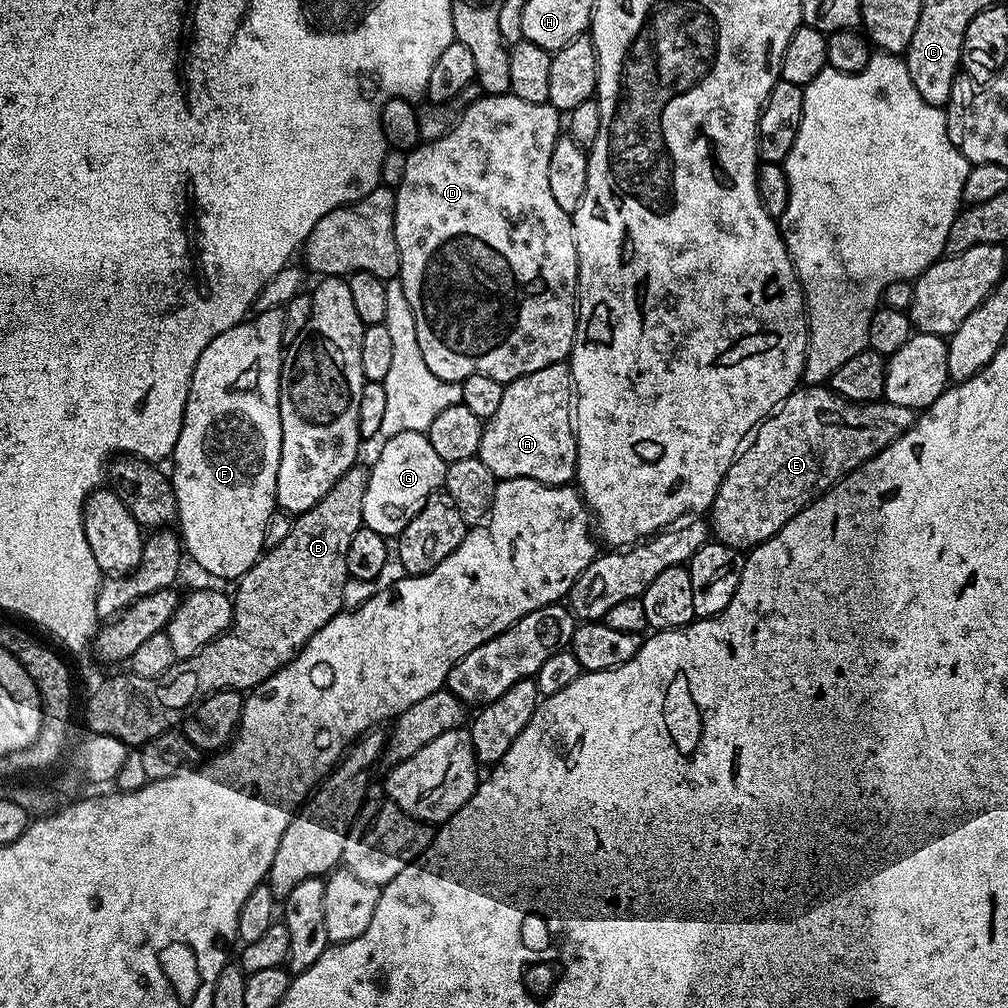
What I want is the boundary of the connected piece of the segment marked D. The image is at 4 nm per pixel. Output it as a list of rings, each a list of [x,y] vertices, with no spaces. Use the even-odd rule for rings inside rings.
[[[481,94],[472,105],[460,116],[460,120],[442,138],[421,143],[411,149],[404,160],[404,173],[400,176],[400,185],[395,185],[396,193],[396,217],[394,218],[394,234],[398,242],[398,254],[400,255],[400,274],[398,279],[402,282],[402,290],[406,294],[406,302],[410,302],[410,310],[414,310],[414,326],[418,326],[418,350],[422,350],[422,358],[426,358],[426,366],[438,374],[438,378],[443,380],[455,380],[457,382],[470,378],[470,374],[486,374],[504,385],[522,378],[526,374],[534,374],[534,370],[542,370],[542,366],[559,364],[567,361],[572,355],[572,343],[576,333],[576,309],[578,307],[578,246],[576,245],[576,235],[572,225],[572,217],[562,206],[558,206],[558,201],[554,199],[554,194],[550,191],[550,154],[554,154],[554,146],[559,142],[562,129],[560,129],[562,114],[553,104],[539,104],[538,102],[526,102],[523,98],[518,98],[511,94],[502,96],[490,96]]]

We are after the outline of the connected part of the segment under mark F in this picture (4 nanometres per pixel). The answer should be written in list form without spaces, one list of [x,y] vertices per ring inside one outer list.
[[[280,308],[269,312],[257,312],[251,318],[245,318],[240,323],[218,334],[206,350],[198,358],[198,366],[194,366],[194,374],[188,391],[188,401],[184,411],[182,430],[178,434],[176,449],[170,457],[170,479],[172,489],[176,491],[176,514],[178,517],[178,532],[182,537],[182,548],[185,553],[192,555],[192,560],[204,572],[217,576],[220,580],[239,581],[253,568],[265,551],[266,522],[270,522],[270,514],[277,511],[276,483],[278,482],[278,462],[282,450],[282,422],[280,421],[280,361],[282,359],[282,330],[284,313]]]

